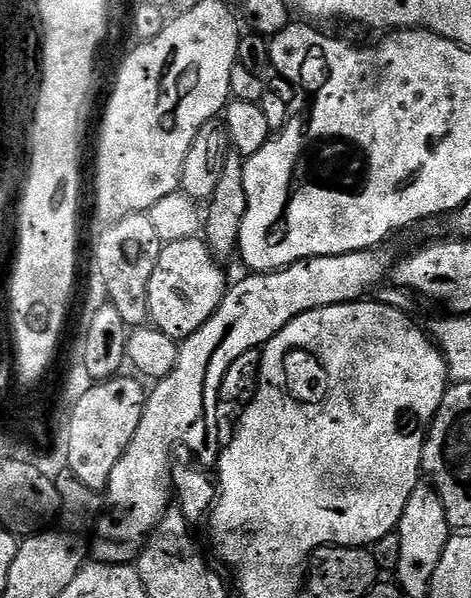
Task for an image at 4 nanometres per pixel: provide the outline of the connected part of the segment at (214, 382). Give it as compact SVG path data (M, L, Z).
M386 249L353 251L347 255L322 255L318 259L308 259L293 263L291 267L283 267L281 271L263 271L250 273L238 284L227 290L220 301L216 313L196 329L187 339L181 340L176 369L168 373L168 377L157 380L146 396L146 408L140 417L140 429L136 429L136 437L124 449L124 457L116 461L116 469L112 469L112 477L104 492L104 510L92 531L92 555L99 563L133 564L146 544L146 540L154 532L154 528L162 519L168 504L171 502L172 466L170 467L170 450L174 443L202 443L206 439L206 415L220 407L218 394L224 381L224 373L228 373L228 365L241 357L243 353L257 351L266 346L272 337L284 329L296 317L321 307L331 307L341 303L356 303L375 290L387 278L392 267L392 258Z

